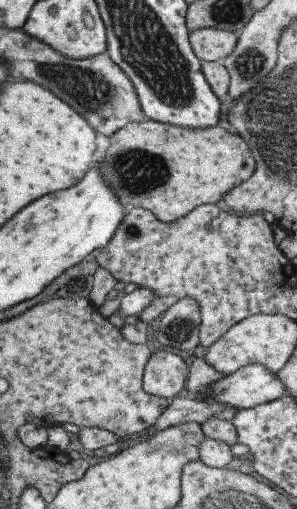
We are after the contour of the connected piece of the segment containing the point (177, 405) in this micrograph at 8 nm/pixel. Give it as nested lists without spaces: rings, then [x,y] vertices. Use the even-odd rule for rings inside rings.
[[[183,394],[169,400],[165,411],[150,427],[150,432],[164,430],[183,422],[195,422],[201,425],[201,422],[211,419],[211,416],[231,421],[237,411],[237,408],[229,408],[223,404],[217,404],[217,402],[203,404],[203,402],[193,400],[189,394]]]

